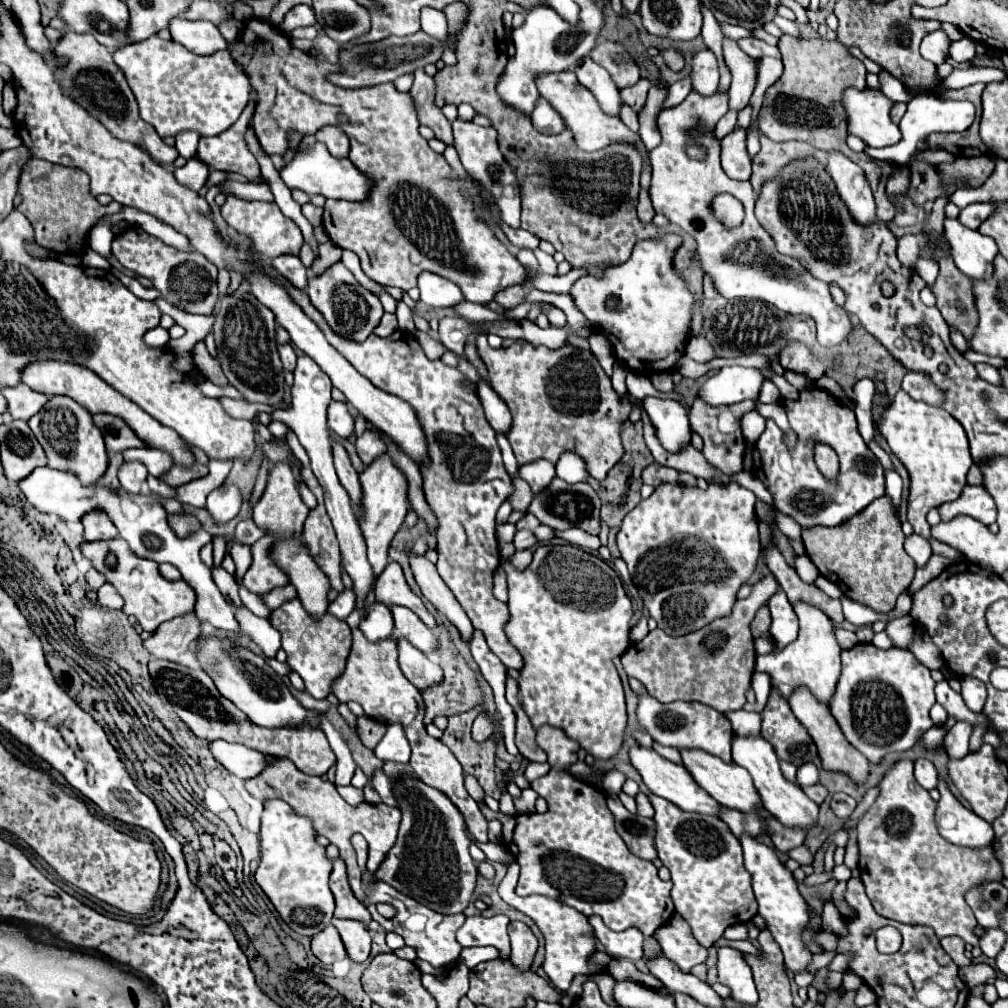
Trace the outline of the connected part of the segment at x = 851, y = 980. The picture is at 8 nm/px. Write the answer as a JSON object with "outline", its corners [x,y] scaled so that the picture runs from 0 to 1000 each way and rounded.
{"outline":[[[838,963],[838,967],[836,967],[836,981],[838,983],[850,983],[854,977],[856,977],[856,973],[848,965]]]}

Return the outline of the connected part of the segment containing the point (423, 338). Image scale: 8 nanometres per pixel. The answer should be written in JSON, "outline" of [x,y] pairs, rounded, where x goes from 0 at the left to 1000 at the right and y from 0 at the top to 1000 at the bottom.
{"outline":[[[412,328],[412,334],[416,338],[416,342],[420,344],[422,352],[426,352],[426,356],[438,356],[438,352],[443,348],[432,332],[426,332],[426,330],[418,330],[418,328]]]}

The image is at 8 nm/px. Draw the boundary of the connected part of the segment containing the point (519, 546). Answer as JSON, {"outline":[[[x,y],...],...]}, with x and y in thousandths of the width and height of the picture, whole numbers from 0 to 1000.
{"outline":[[[517,525],[517,527],[513,527],[509,541],[511,541],[511,545],[513,545],[513,547],[527,545],[527,543],[531,543],[531,541],[533,541],[533,533],[531,533],[525,525]]]}

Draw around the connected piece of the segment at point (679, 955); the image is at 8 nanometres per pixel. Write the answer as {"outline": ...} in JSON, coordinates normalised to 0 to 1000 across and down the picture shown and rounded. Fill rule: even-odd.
{"outline":[[[670,910],[664,916],[656,918],[650,924],[650,932],[656,938],[658,947],[672,955],[674,961],[680,965],[684,965],[688,957],[699,955],[701,951],[701,941],[688,932],[686,920],[676,910]]]}

